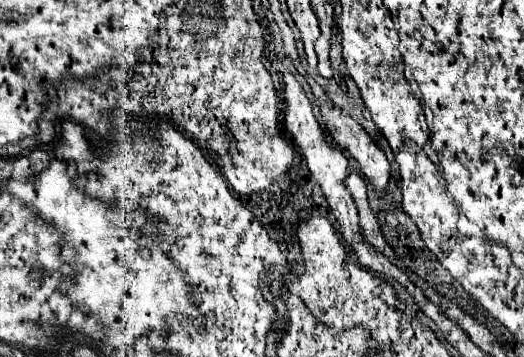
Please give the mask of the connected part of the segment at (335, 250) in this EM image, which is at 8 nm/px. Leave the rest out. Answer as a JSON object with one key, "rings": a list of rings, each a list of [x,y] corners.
{"rings":[[[310,213],[308,219],[298,225],[296,235],[302,247],[306,273],[298,279],[298,283],[290,283],[288,289],[310,305],[310,309],[318,313],[320,321],[338,321],[342,327],[356,327],[368,317],[366,297],[372,289],[376,289],[374,275],[360,267],[354,249],[338,239],[334,227],[324,215]]]}

